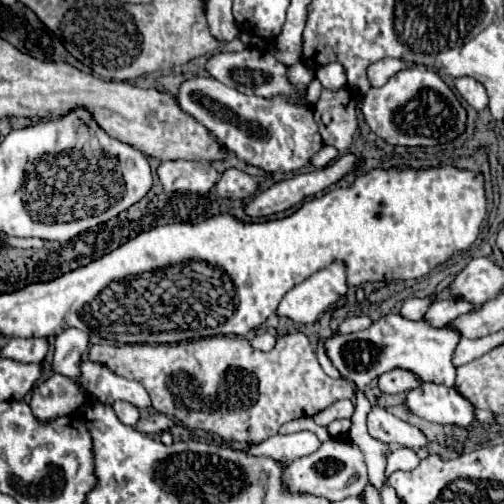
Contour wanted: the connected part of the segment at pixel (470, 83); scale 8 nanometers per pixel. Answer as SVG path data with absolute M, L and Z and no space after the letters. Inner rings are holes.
M460 77L454 79L456 91L474 107L474 109L486 109L488 107L488 93L482 83L474 81L472 77Z

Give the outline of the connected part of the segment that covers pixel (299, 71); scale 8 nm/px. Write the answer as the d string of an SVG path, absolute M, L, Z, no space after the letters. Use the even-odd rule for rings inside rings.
M298 61L298 63L294 63L294 65L290 67L288 77L290 77L290 81L298 83L300 87L304 87L304 85L308 85L308 83L314 79L314 71L312 71L310 67L306 67L302 61Z

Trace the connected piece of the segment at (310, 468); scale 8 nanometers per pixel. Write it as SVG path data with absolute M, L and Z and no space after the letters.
M328 439L312 455L288 463L288 467L284 469L284 481L290 485L294 493L310 493L310 495L326 497L330 501L340 501L350 495L360 495L364 485L368 483L368 473L366 473L364 455L356 443Z

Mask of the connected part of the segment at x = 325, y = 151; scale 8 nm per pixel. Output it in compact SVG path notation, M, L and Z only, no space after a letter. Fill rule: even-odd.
M324 145L322 151L312 159L312 165L314 165L316 169L324 169L324 167L328 167L330 163L334 163L338 157L340 157L340 151L338 151L338 149L334 149L334 147L330 147L330 145Z

